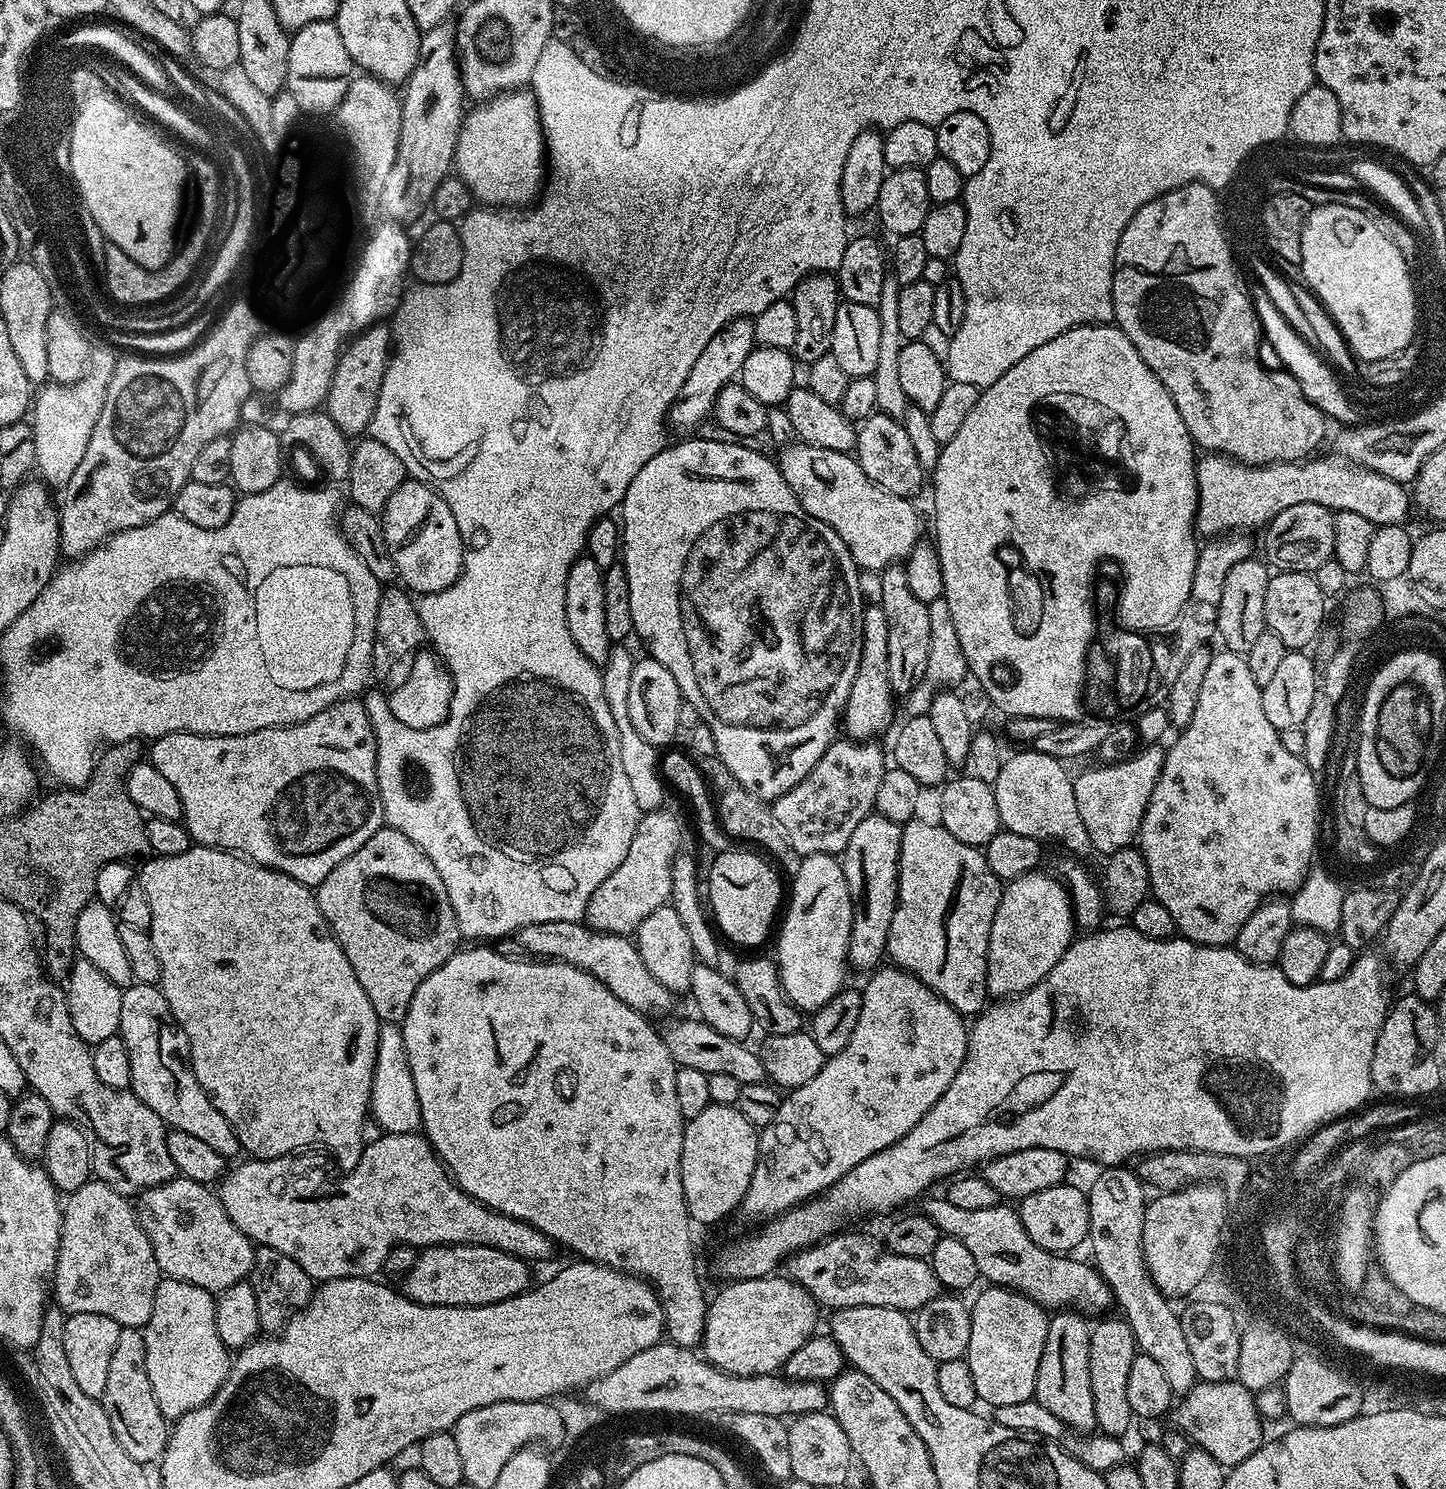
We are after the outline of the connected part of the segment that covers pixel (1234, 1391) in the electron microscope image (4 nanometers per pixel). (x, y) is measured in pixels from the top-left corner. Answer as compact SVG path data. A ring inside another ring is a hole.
M1239 1379L1226 1382L1206 1382L1200 1380L1188 1392L1183 1393L1184 1400L1175 1409L1175 1427L1179 1428L1195 1447L1206 1450L1214 1459L1231 1470L1246 1462L1265 1443L1265 1421L1256 1409L1256 1397Z

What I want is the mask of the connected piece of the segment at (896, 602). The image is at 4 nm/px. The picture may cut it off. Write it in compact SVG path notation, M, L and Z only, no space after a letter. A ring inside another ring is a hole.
M899 563L890 564L879 573L880 597L878 603L886 614L890 630L887 641L890 653L890 684L897 697L907 697L924 681L926 662L930 662L930 610L928 605L918 602L910 591L906 570Z

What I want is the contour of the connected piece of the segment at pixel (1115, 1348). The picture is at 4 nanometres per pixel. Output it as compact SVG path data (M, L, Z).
M1105 1315L1091 1325L1090 1338L1090 1390L1094 1390L1094 1418L1103 1435L1123 1437L1123 1432L1134 1423L1130 1402L1126 1398L1126 1382L1130 1379L1130 1366L1138 1355L1138 1345L1127 1320L1119 1315Z

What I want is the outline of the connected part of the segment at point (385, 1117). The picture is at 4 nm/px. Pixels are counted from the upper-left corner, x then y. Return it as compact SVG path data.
M400 1024L380 1025L378 1054L368 1107L371 1119L378 1125L381 1133L410 1134L421 1131L418 1094L414 1094L414 1078L410 1074L410 1062L406 1058L406 1042L402 1038Z

